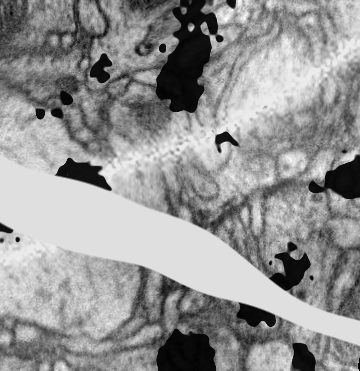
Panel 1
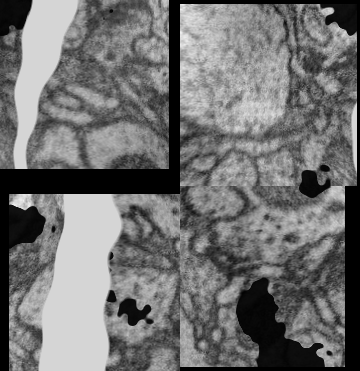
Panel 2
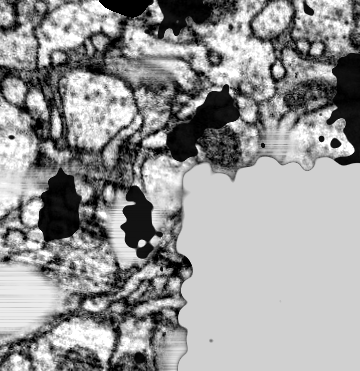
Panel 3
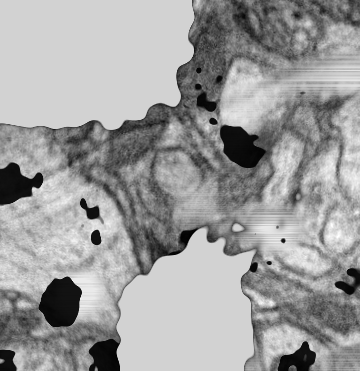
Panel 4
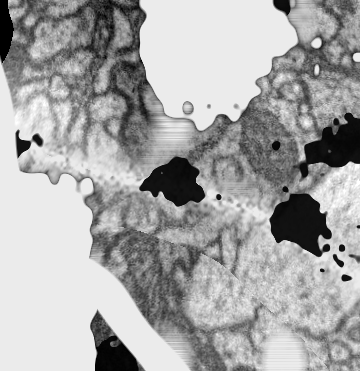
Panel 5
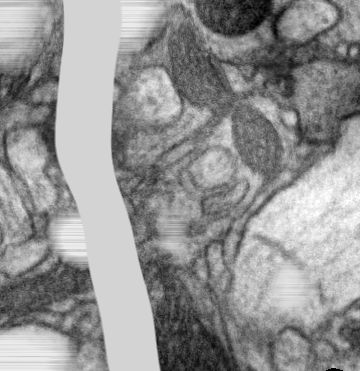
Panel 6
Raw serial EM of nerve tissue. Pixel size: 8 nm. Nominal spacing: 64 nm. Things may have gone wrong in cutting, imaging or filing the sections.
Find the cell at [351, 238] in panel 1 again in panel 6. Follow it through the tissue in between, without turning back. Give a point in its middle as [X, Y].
[15, 261]

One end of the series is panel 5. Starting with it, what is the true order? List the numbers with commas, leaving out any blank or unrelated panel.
5, 6, 4, 2, 3, 1

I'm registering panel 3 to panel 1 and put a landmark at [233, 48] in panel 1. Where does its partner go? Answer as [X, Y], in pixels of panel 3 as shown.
[139, 74]

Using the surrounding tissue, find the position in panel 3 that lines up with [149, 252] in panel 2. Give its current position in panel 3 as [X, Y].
[86, 61]

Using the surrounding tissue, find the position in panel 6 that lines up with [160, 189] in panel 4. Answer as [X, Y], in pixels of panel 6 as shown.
[222, 191]

